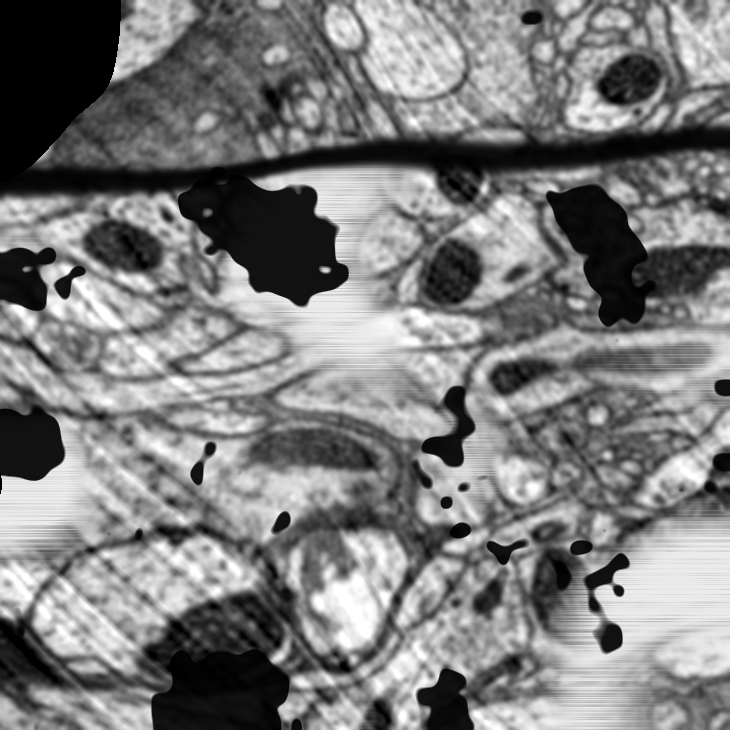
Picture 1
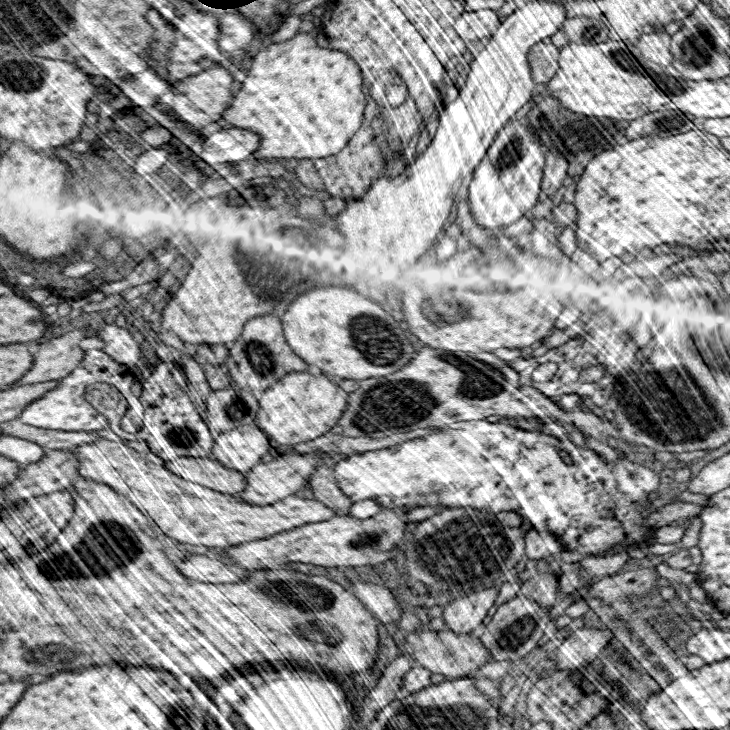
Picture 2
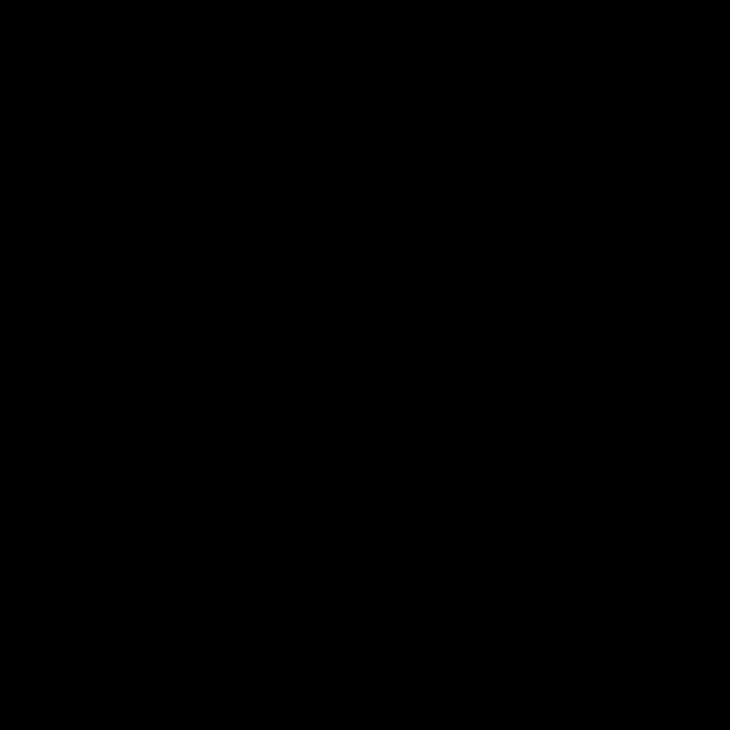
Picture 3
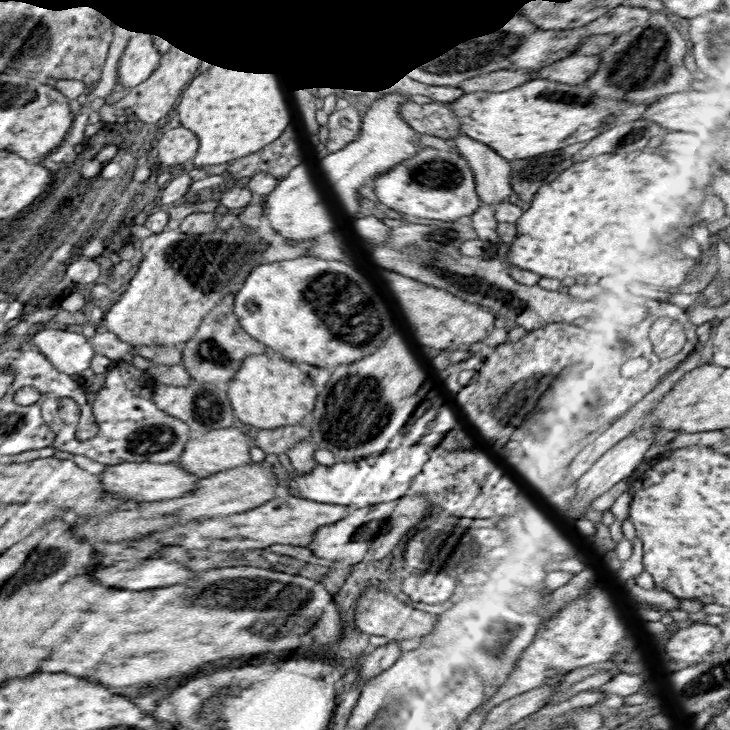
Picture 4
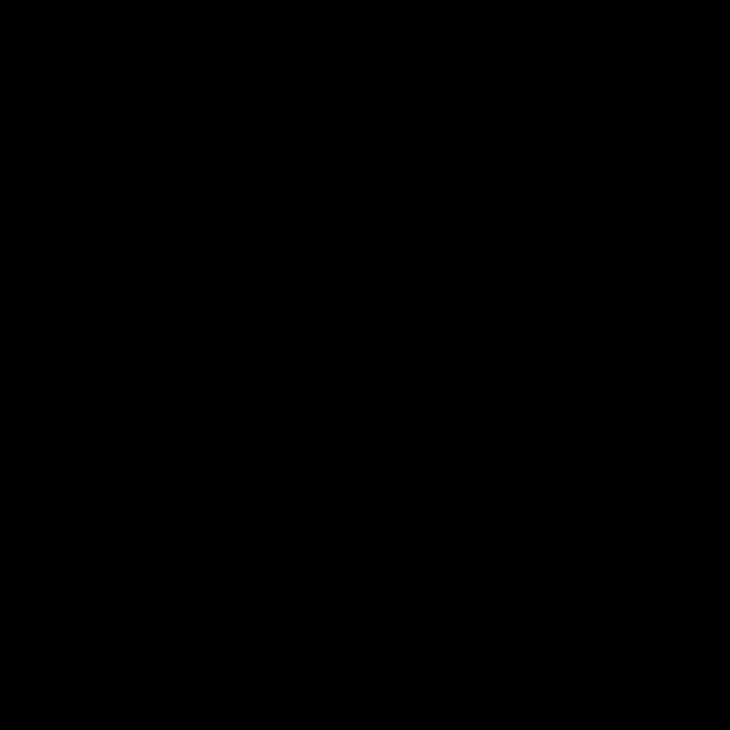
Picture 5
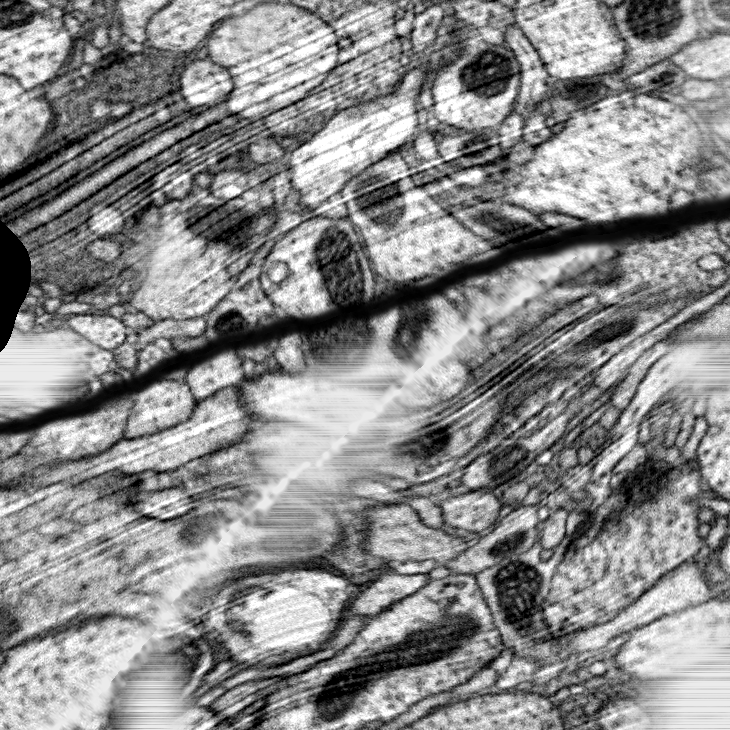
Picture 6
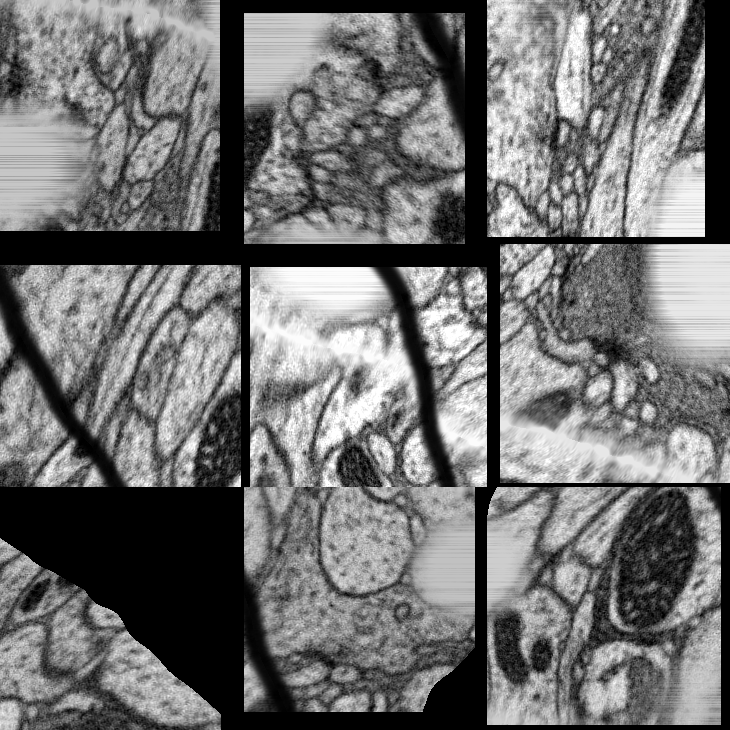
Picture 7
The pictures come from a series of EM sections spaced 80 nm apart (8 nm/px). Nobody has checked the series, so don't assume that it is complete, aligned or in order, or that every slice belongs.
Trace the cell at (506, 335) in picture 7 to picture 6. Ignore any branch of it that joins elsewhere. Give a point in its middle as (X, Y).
(159, 329)

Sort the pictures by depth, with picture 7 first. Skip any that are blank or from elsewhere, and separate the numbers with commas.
7, 1, 6, 4, 2

